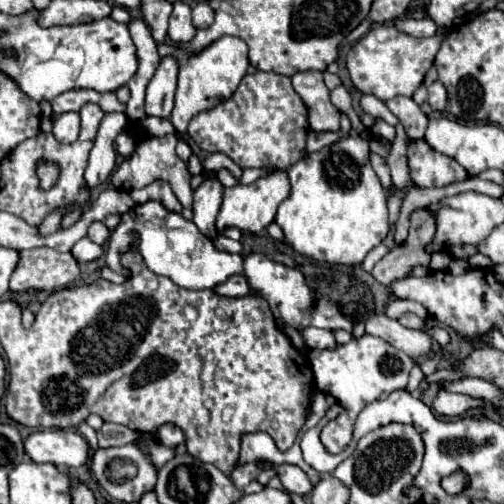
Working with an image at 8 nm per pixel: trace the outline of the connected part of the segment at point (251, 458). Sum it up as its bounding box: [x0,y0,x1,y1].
[238,433,320,485]

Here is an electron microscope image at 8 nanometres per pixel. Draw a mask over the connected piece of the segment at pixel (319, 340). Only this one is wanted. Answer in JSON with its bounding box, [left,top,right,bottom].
[302,327,334,349]

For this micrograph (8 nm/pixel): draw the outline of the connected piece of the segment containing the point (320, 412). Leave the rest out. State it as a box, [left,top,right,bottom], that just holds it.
[302,393,336,431]

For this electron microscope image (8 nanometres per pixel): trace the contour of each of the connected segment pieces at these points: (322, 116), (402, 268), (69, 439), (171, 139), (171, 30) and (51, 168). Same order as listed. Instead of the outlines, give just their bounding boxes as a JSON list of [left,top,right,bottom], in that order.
[[292,71,340,131],[372,209,436,285],[24,429,88,467],[112,135,192,209],[168,1,196,43],[38,165,58,189]]

